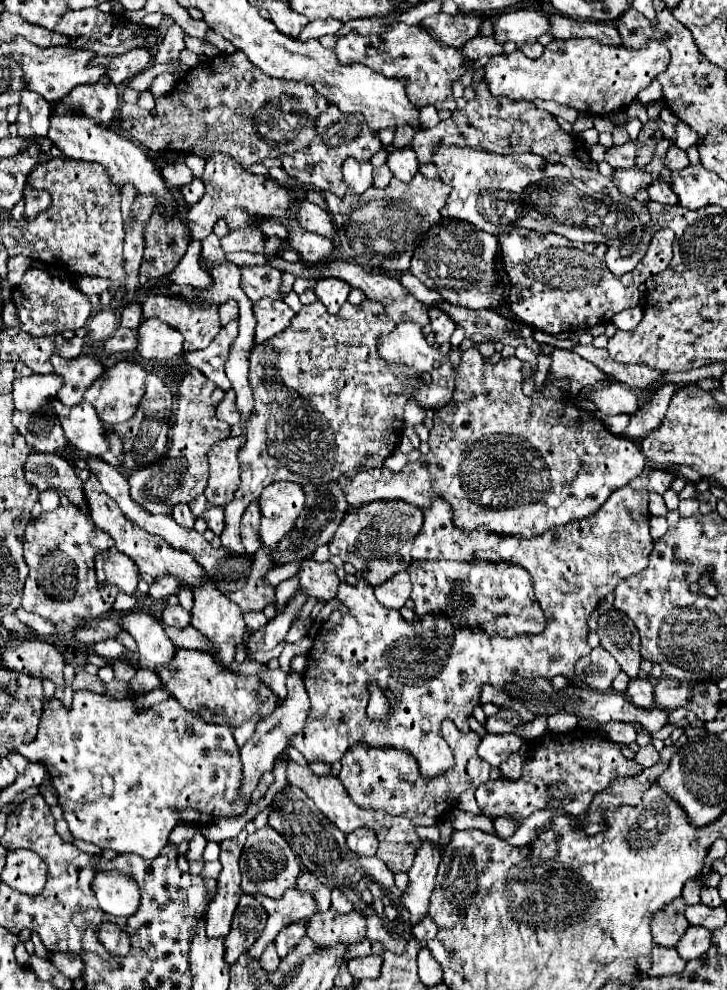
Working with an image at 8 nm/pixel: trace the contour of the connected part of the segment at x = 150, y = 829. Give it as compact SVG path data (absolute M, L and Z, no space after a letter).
M77 690L71 708L65 708L59 698L51 696L43 702L35 738L17 748L17 752L29 762L41 762L47 768L71 834L117 854L137 854L153 860L161 852L161 846L167 844L177 822L209 824L219 818L239 816L249 806L237 798L241 760L231 726L201 722L201 718L193 718L193 714L181 710L177 700L165 700L139 712L133 708L131 698L117 700L89 690Z

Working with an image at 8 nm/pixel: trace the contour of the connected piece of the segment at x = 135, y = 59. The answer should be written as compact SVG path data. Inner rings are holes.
M129 50L127 54L119 54L117 56L95 56L89 65L105 66L109 78L113 80L113 84L121 84L127 78L133 78L137 74L141 74L149 62L151 62L151 52L149 50Z

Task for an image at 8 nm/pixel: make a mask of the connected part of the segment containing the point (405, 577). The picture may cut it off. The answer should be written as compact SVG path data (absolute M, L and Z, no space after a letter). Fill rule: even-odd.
M407 570L399 572L399 574L393 574L393 578L389 578L387 582L383 582L381 586L375 588L375 596L377 600L387 606L387 608L395 608L399 610L401 606L405 606L405 602L409 600L409 594L411 594L411 580L409 580L409 574Z

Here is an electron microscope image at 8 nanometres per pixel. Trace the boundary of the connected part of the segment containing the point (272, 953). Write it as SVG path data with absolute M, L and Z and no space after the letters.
M269 946L269 950L265 950L265 954L261 956L259 964L261 964L261 968L263 968L265 972L269 972L269 974L273 974L273 972L277 970L277 966L279 966L279 958L277 958L277 950L275 950L275 946Z

